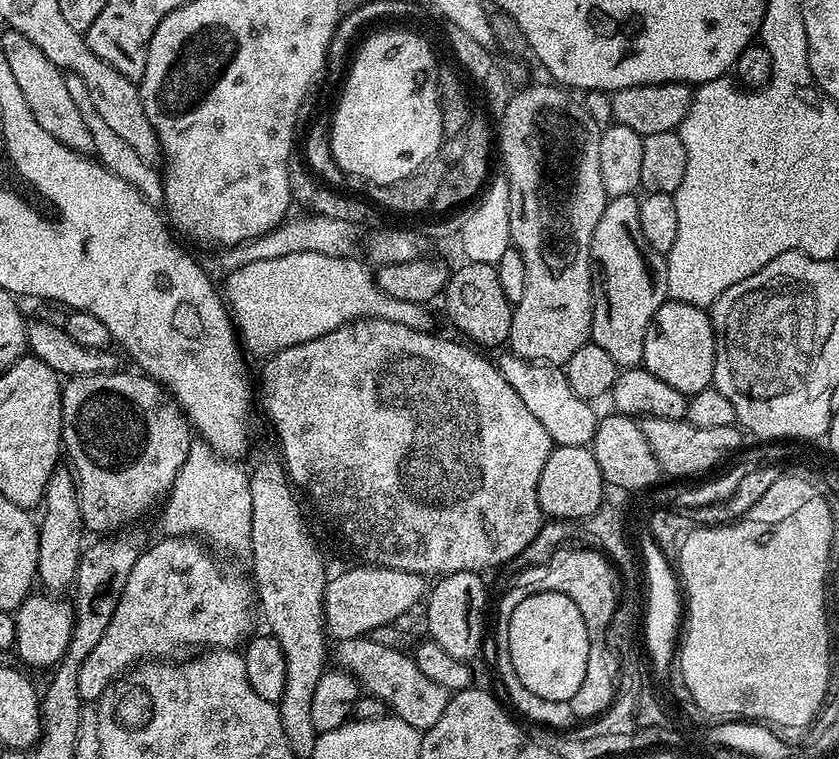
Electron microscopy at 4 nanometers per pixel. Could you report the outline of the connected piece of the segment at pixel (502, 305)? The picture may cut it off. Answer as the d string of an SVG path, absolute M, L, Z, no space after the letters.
M464 262L461 268L451 273L444 286L442 301L452 324L461 332L461 337L467 338L473 345L485 344L492 348L495 344L503 345L510 334L513 305L502 291L498 282L495 264L482 262Z

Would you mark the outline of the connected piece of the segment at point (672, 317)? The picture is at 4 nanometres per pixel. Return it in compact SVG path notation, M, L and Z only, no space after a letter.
M665 299L646 330L642 367L654 374L654 378L666 382L666 386L674 386L674 390L690 397L709 388L715 361L716 335L712 329L711 315L693 304Z

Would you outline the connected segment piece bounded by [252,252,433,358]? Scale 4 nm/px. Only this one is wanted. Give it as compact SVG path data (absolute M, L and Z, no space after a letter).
M317 252L286 254L286 258L266 258L254 265L254 273L260 280L252 284L252 328L256 331L256 352L267 358L274 352L302 342L310 342L327 332L338 330L344 324L361 318L385 320L402 326L410 326L415 332L427 332L433 326L432 316L425 305L418 302L402 302L402 298L390 298L375 282L374 272L363 259L351 256L327 256Z

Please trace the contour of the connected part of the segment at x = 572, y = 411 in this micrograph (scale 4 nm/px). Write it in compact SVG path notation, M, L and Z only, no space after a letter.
M505 354L498 360L502 378L514 386L518 398L529 408L530 414L542 422L546 434L550 434L553 445L589 447L596 433L598 412L595 412L589 401L578 398L574 390L570 390L568 379L563 367L555 364L545 364L534 360L523 360L520 356Z

